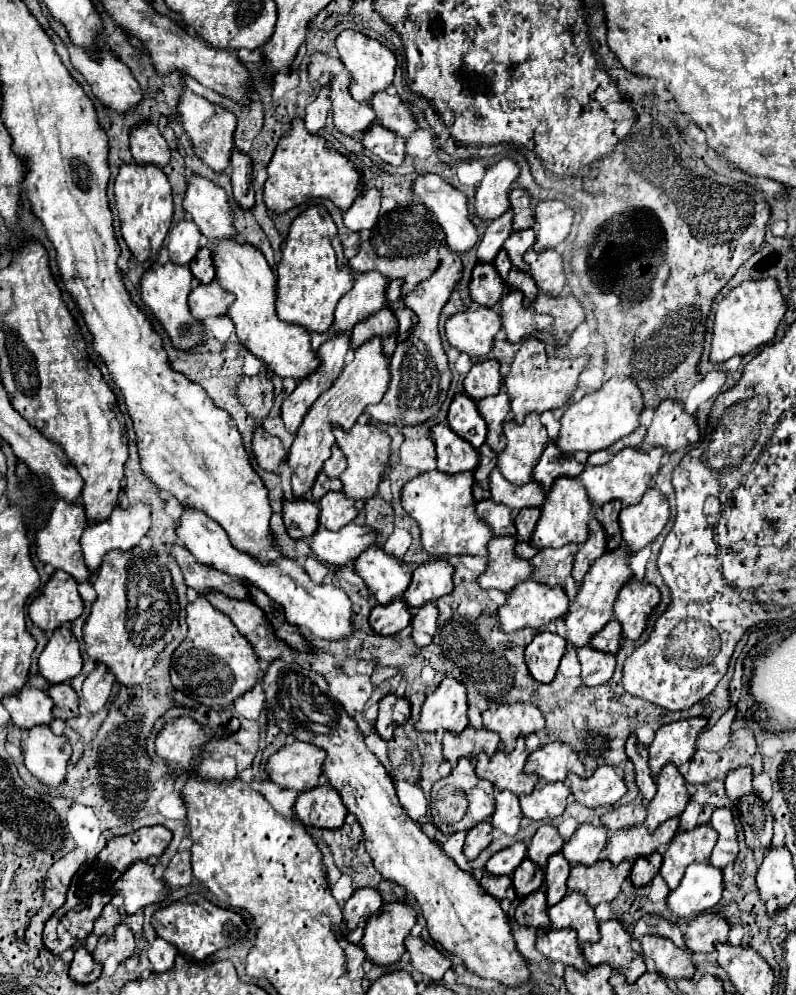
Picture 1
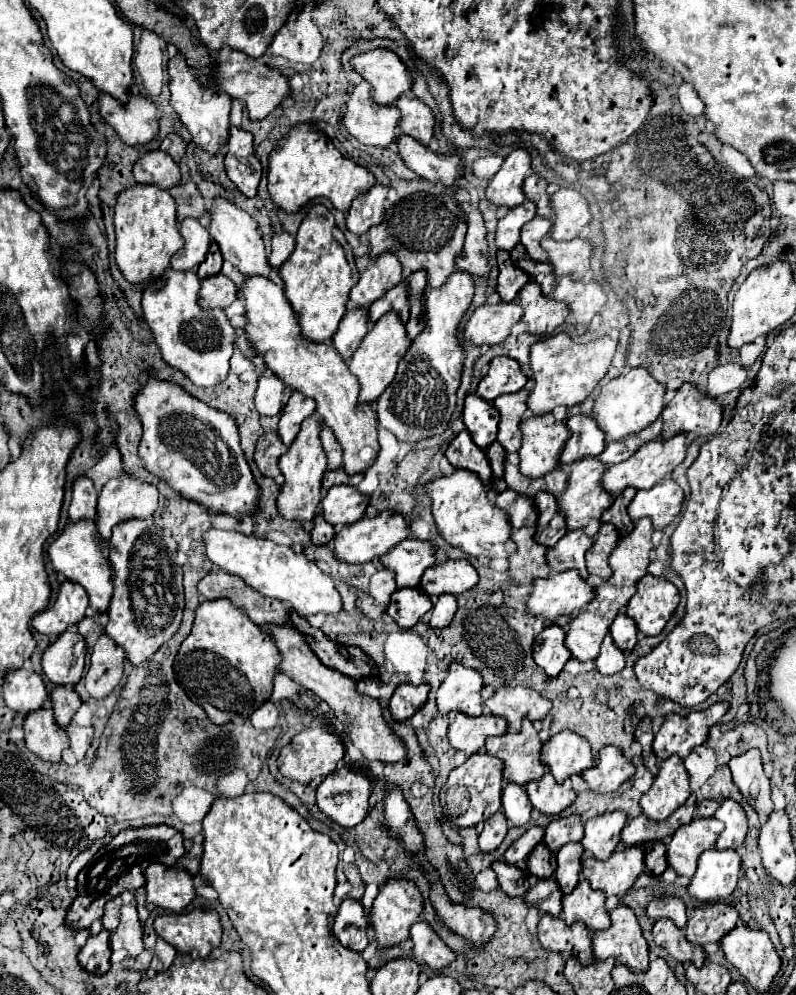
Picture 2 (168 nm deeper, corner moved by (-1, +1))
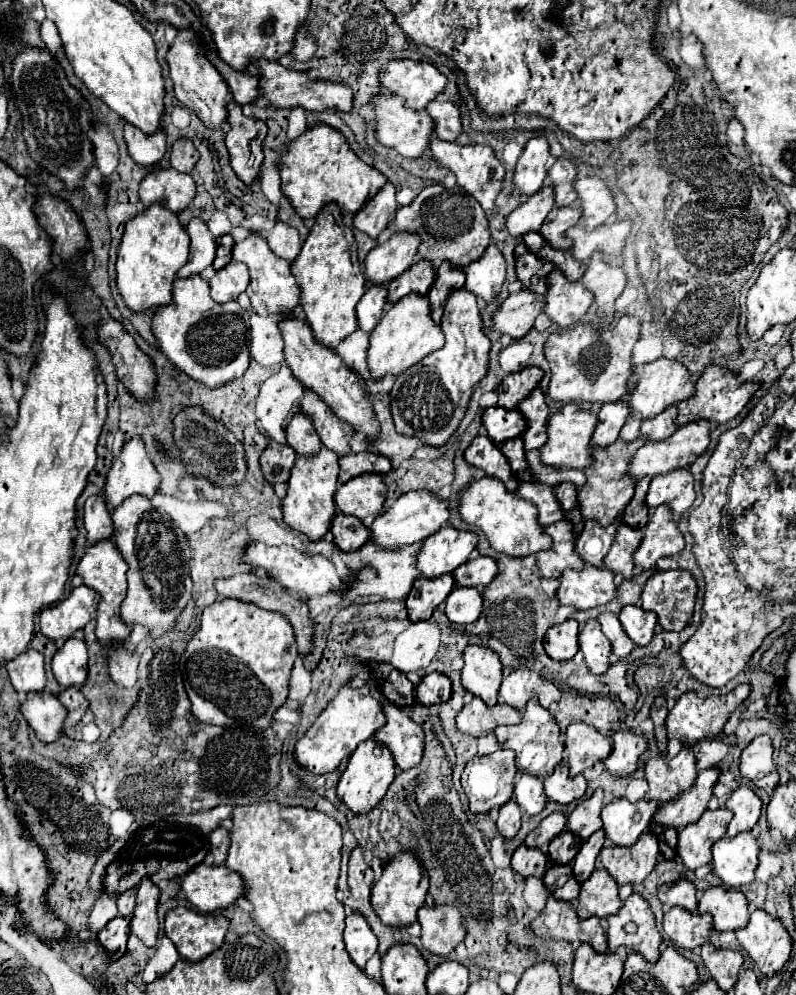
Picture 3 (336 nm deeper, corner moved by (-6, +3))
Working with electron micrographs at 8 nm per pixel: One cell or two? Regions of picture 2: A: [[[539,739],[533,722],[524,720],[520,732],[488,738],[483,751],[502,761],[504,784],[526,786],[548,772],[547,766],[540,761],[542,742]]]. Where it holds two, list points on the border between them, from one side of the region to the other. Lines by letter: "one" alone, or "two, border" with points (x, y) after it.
A: one

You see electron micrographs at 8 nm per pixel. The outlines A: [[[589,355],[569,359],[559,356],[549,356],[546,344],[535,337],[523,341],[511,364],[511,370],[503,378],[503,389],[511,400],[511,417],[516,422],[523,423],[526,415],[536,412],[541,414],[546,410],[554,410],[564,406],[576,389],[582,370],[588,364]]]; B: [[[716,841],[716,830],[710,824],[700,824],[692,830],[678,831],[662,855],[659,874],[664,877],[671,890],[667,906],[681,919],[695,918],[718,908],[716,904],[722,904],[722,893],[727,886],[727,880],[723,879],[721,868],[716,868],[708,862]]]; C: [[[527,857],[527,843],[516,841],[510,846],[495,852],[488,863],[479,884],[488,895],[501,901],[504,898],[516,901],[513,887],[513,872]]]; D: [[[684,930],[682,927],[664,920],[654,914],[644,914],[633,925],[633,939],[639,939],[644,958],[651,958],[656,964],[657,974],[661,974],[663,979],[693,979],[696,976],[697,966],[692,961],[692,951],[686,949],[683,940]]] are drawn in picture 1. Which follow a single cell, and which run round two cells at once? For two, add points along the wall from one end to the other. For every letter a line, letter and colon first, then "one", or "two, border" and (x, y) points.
A: one
B: two, border (707, 862), (691, 863), (684, 870), (679, 884), (671, 890)
C: two, border (485, 871), (493, 875), (512, 875)
D: two, border (639, 939), (646, 934), (663, 935), (685, 949)

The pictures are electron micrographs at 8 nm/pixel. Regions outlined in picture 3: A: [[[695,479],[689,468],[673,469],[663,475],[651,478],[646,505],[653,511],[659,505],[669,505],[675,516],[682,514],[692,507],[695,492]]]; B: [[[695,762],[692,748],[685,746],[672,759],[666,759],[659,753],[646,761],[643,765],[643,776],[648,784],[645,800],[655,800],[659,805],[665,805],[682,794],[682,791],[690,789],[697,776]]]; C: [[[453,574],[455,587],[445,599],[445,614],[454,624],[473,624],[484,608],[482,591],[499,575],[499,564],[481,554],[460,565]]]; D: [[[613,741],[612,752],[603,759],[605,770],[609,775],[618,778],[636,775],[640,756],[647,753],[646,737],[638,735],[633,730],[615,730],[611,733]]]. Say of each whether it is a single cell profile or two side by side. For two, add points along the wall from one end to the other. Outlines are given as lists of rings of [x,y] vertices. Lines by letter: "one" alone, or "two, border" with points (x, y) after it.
A: one
B: one
C: two, border (455, 586), (473, 586), (481, 591)
D: one

